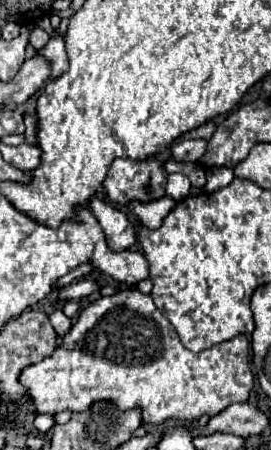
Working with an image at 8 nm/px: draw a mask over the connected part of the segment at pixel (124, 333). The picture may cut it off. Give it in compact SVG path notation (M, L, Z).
M121 289L111 297L101 297L85 307L77 323L63 335L63 343L39 363L25 367L19 375L19 383L27 389L31 403L39 415L69 411L85 411L91 403L111 401L119 411L141 407L143 423L149 427L161 425L169 419L193 423L201 415L217 415L231 403L243 403L253 389L253 373L249 367L249 341L245 335L237 335L229 341L217 343L211 349L193 353L183 347L175 327L155 307L151 295L139 289Z

